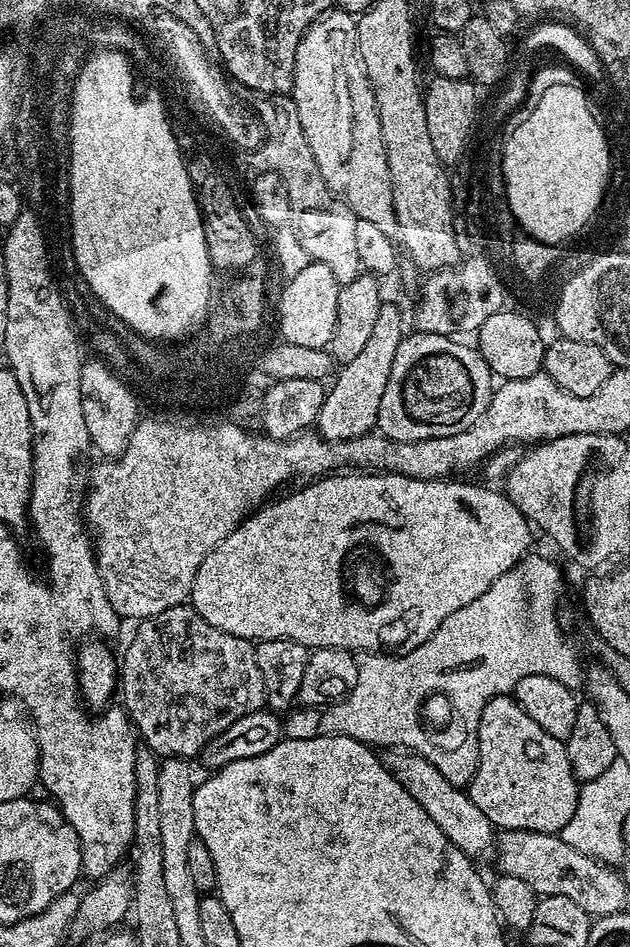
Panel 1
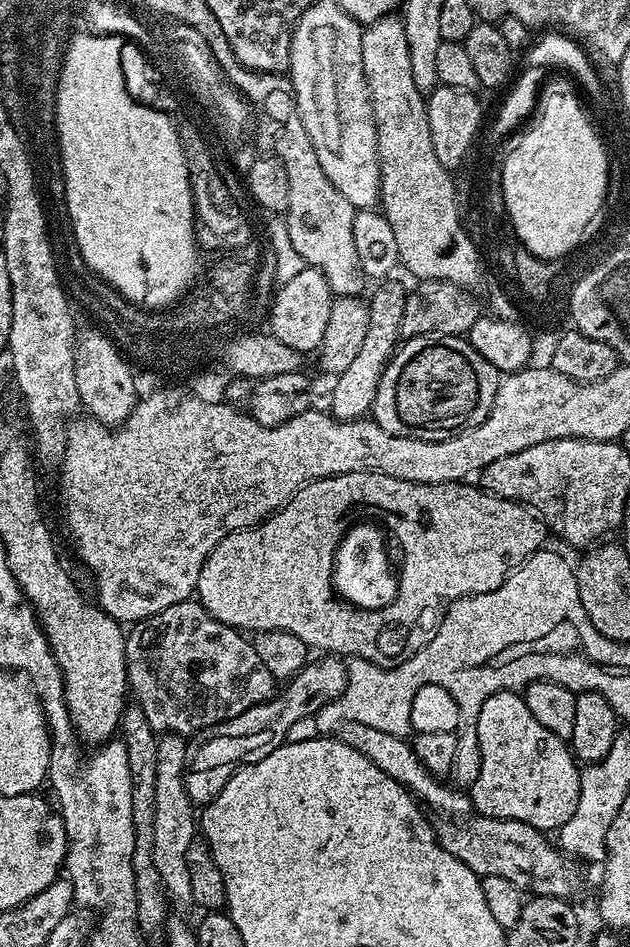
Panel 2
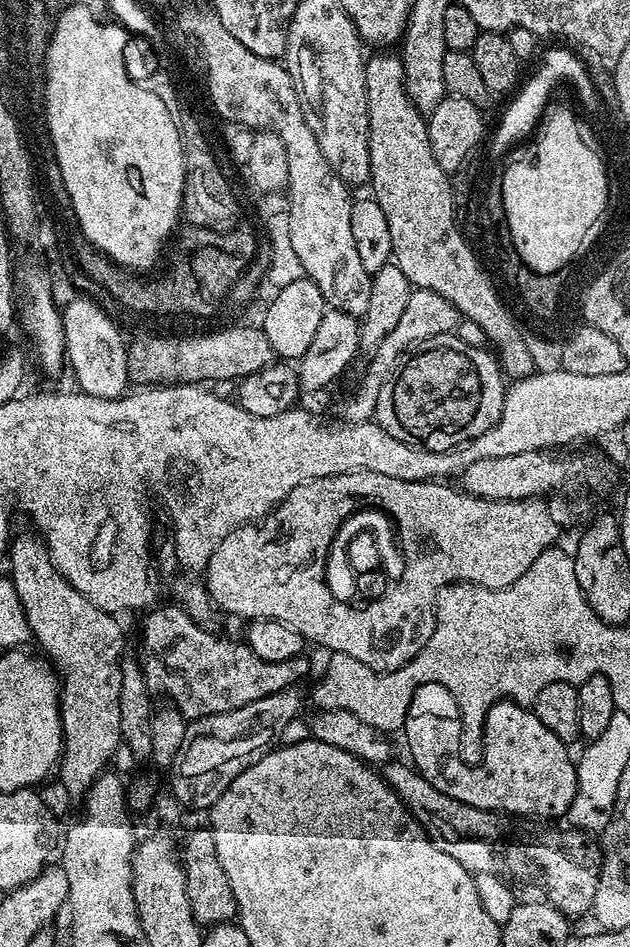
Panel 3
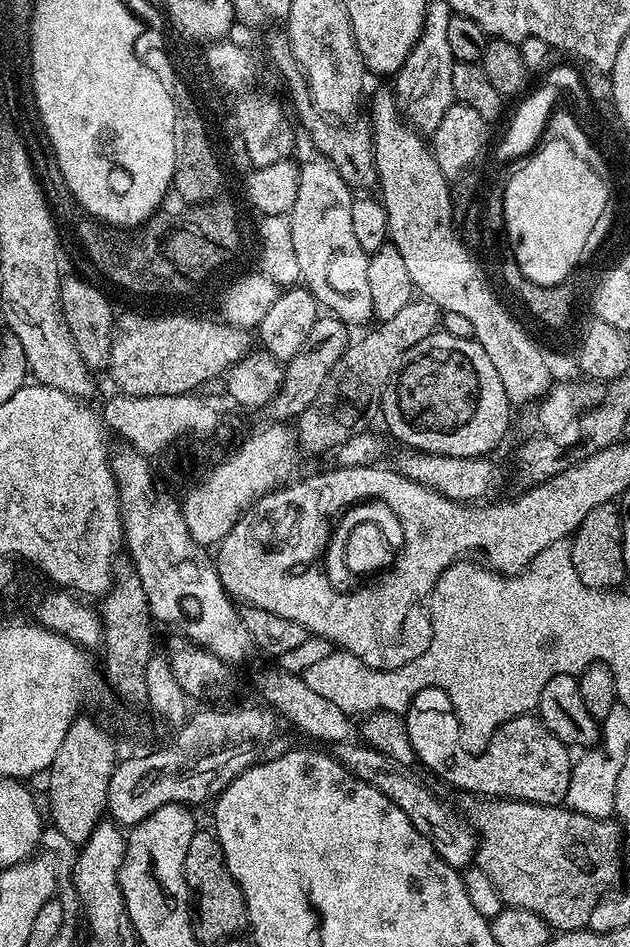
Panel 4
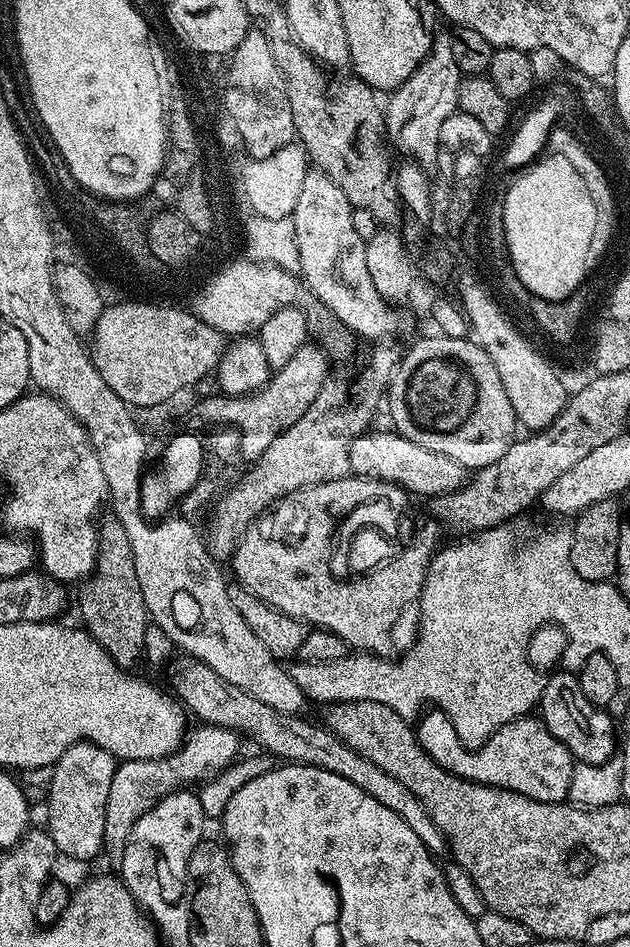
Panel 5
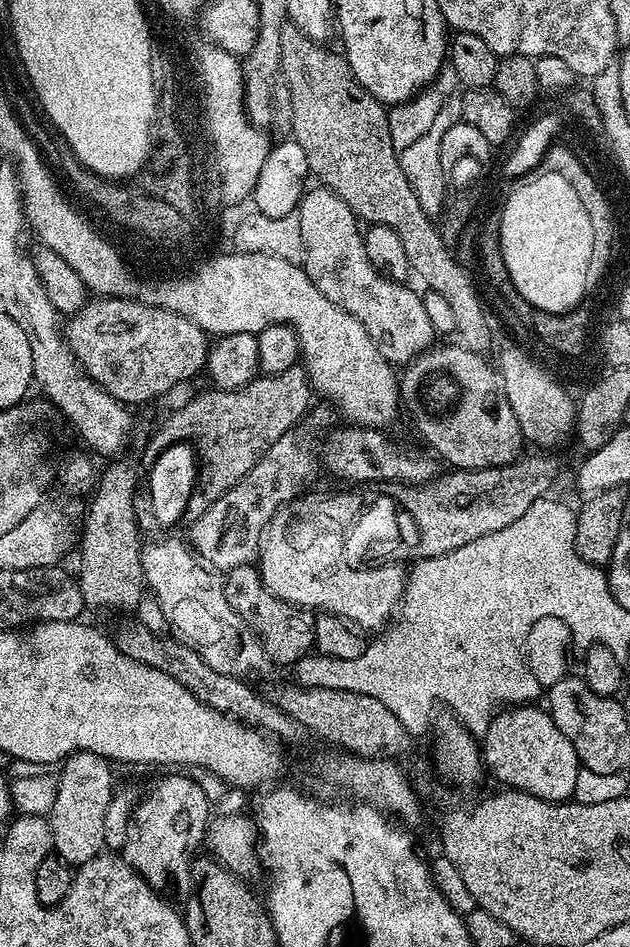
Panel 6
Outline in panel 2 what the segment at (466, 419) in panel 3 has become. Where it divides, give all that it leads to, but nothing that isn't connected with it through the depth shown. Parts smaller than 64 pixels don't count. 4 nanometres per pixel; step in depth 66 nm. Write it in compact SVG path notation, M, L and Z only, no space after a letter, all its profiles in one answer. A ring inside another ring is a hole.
M409 336L384 367L370 416L390 434L445 440L482 423L501 379L464 336Z

